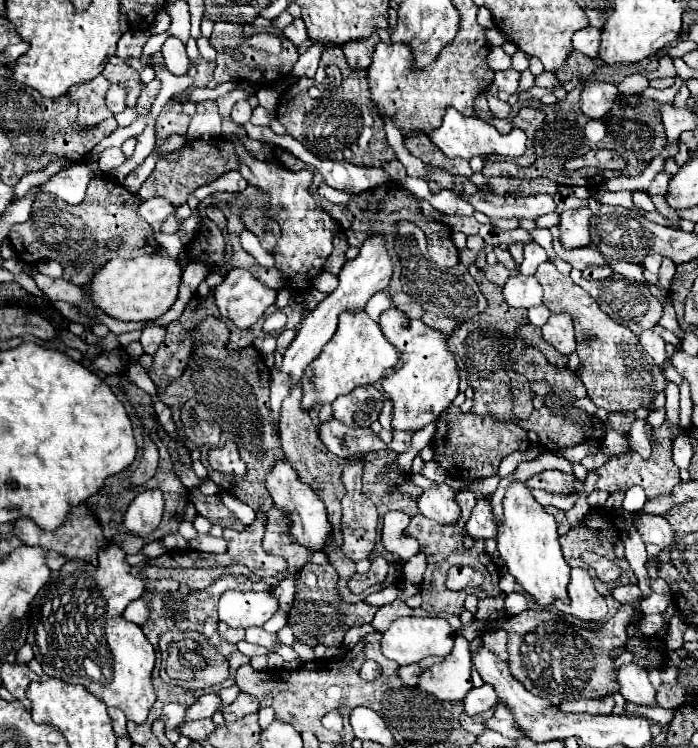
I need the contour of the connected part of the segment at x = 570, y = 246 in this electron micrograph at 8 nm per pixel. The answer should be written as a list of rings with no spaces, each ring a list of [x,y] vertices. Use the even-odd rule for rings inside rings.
[[[577,208],[577,210],[565,210],[561,214],[561,222],[559,222],[559,230],[561,230],[561,244],[567,250],[575,250],[575,248],[583,248],[589,246],[591,238],[589,238],[589,216],[591,210],[589,208]]]

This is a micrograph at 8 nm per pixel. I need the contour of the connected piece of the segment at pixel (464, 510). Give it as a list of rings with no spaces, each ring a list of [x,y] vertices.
[[[469,490],[458,492],[456,498],[461,509],[461,517],[458,520],[458,523],[460,526],[464,527],[471,515],[471,511],[475,506],[477,499],[475,494]]]

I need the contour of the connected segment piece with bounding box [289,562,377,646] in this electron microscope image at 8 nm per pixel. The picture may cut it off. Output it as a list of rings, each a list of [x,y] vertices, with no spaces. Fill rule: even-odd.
[[[309,562],[299,570],[295,602],[289,612],[289,626],[293,628],[293,634],[299,642],[307,646],[317,646],[317,644],[341,646],[347,628],[355,624],[367,624],[373,620],[377,612],[375,606],[367,602],[359,602],[359,604],[341,602],[335,592],[335,584],[337,584],[337,570],[331,564],[317,566]]]

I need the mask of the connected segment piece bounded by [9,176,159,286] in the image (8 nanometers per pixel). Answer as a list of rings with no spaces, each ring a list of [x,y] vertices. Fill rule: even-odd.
[[[109,176],[93,178],[93,182],[89,182],[87,196],[79,206],[69,206],[67,202],[61,202],[49,194],[41,194],[33,202],[29,220],[11,226],[9,244],[13,242],[11,246],[21,262],[37,264],[41,260],[57,260],[65,268],[65,280],[85,286],[91,282],[97,268],[115,256],[135,258],[159,250],[153,226],[139,216],[136,204],[123,203],[123,198],[133,196]],[[115,236],[121,236],[121,246],[119,250],[109,250],[105,242]]]

